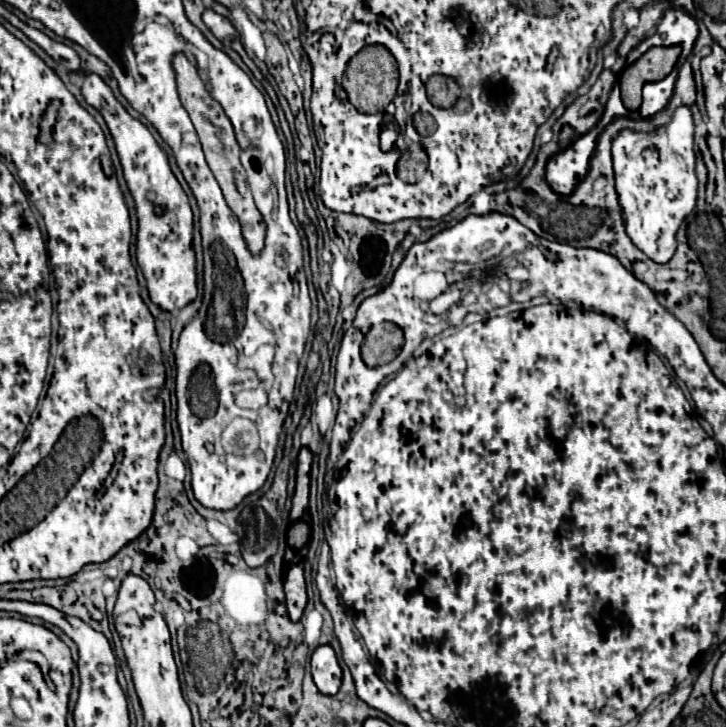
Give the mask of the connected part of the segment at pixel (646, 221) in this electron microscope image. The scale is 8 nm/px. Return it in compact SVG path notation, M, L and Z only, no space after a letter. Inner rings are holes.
M677 108L673 120L653 134L619 132L613 140L613 170L629 238L655 262L667 262L675 252L675 232L697 198L691 110Z

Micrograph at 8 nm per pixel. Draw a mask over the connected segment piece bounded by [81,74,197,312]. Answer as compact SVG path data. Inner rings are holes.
M83 76L83 98L89 106L97 108L105 118L109 132L115 140L115 148L123 166L125 182L133 194L139 230L136 234L136 262L147 280L149 298L161 310L173 312L191 304L197 298L196 258L191 246L194 217L187 194L169 168L169 158L155 142L153 134L139 120L131 118L127 110L117 102L111 88L97 76ZM147 190L155 190L155 202L145 198Z

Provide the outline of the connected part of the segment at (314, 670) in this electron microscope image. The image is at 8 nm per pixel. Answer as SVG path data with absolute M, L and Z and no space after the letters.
M319 646L311 656L311 674L321 694L337 694L341 686L341 666L331 646Z

